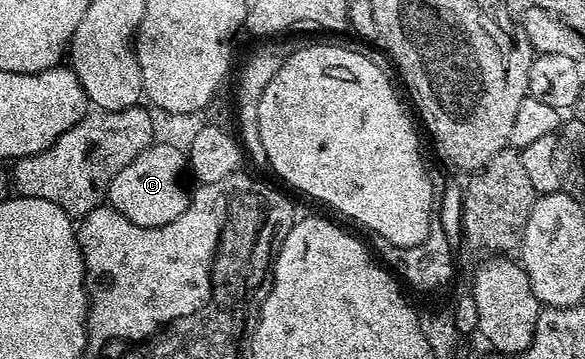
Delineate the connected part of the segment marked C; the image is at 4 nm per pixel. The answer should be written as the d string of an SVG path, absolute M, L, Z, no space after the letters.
M155 141L135 159L128 161L128 165L124 165L116 177L112 177L108 192L109 206L124 213L128 221L136 221L136 225L168 225L168 221L176 221L176 217L180 217L180 213L184 213L190 203L188 187L186 191L182 184L182 174L185 176L187 171L188 159L180 149Z

